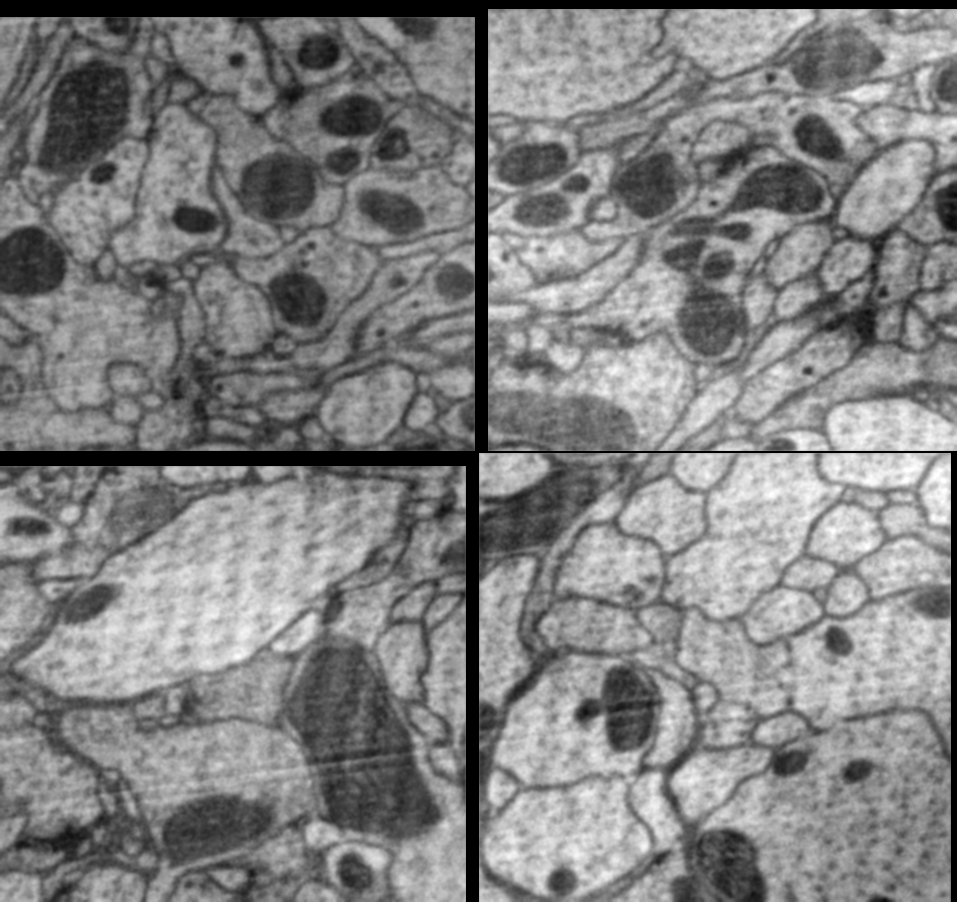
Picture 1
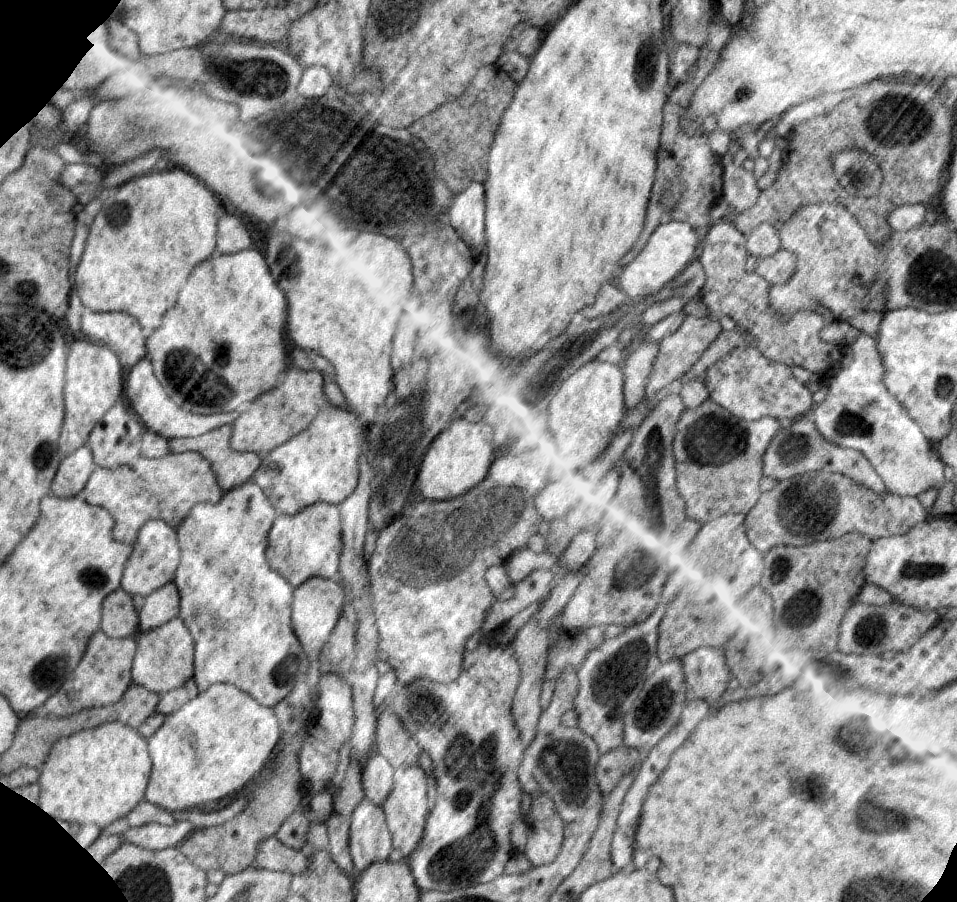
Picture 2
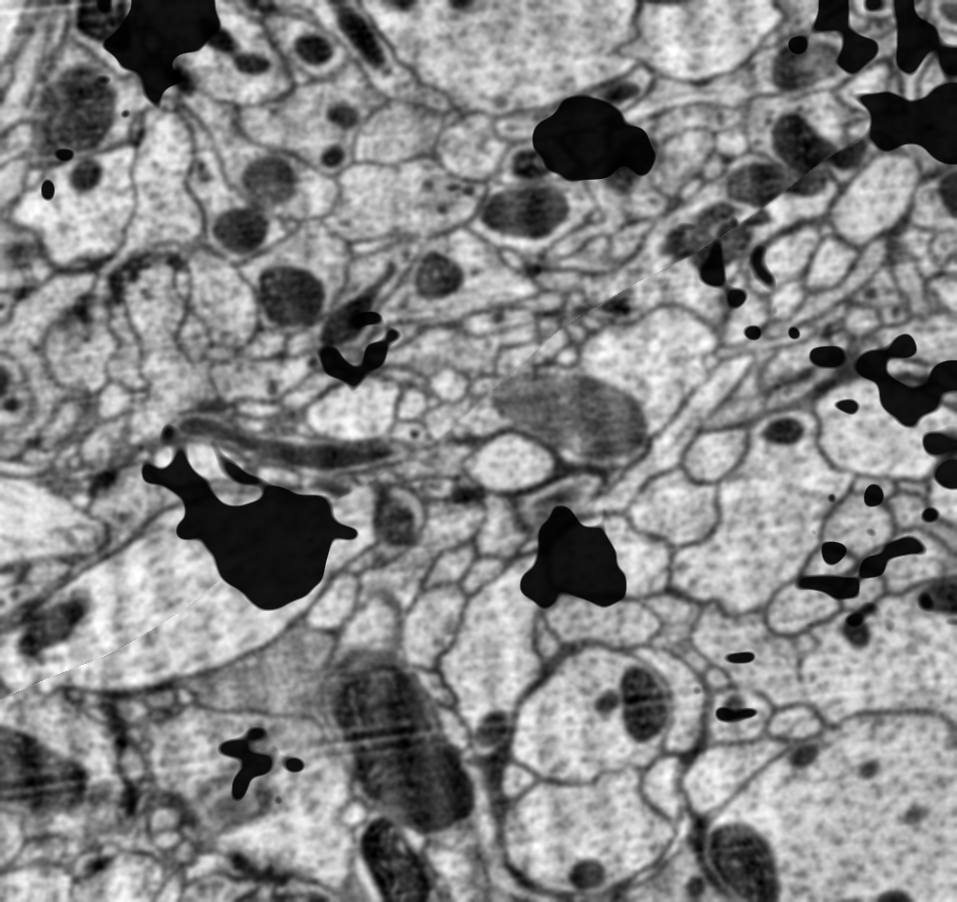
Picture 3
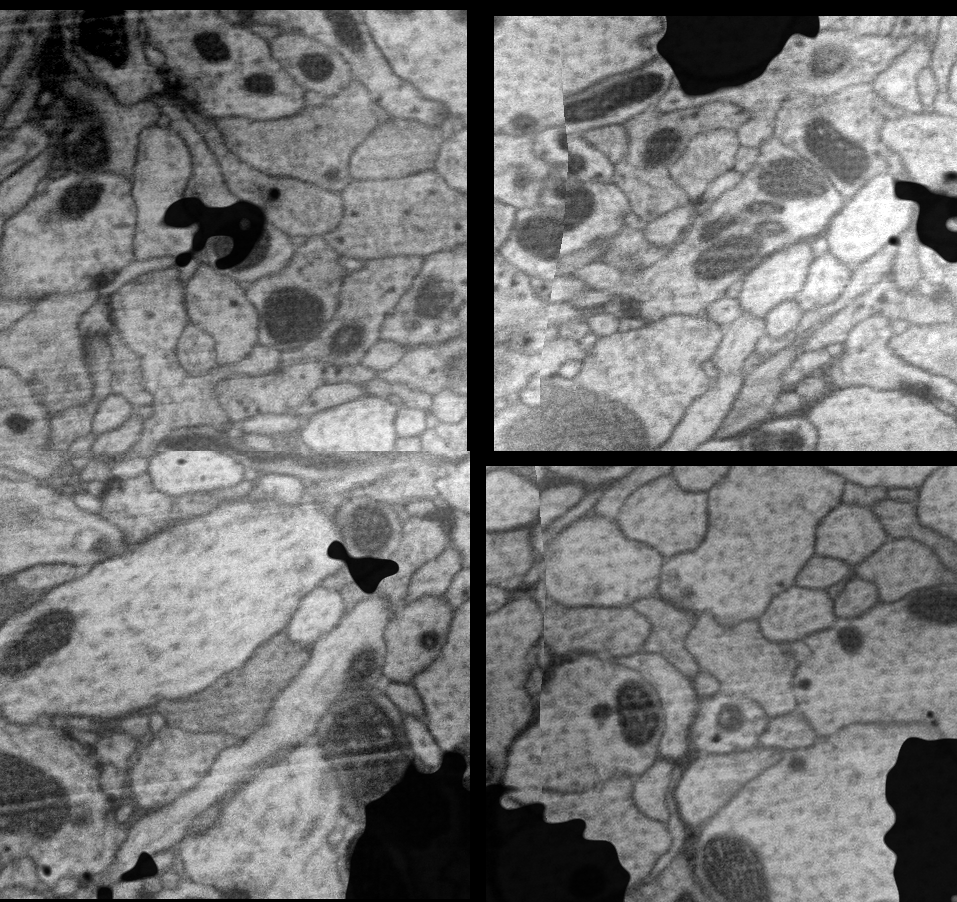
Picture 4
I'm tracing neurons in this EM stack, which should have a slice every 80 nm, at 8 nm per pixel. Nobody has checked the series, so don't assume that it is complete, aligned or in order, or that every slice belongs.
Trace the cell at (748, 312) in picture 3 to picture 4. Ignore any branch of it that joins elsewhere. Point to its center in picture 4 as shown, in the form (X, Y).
(739, 340)

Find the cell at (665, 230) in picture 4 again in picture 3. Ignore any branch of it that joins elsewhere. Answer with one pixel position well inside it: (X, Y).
(623, 247)

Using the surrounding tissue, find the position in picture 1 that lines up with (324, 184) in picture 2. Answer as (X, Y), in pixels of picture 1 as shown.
(386, 755)

